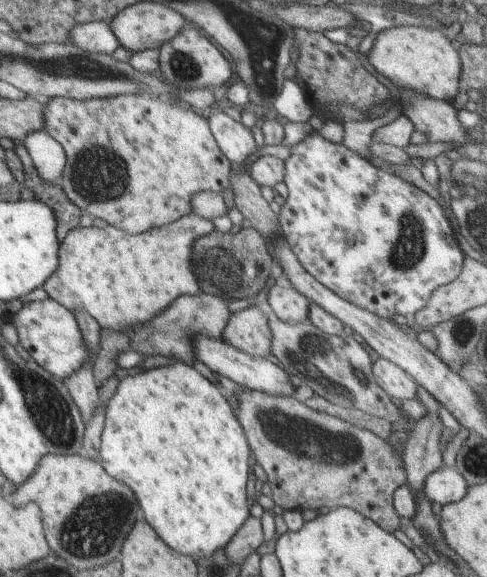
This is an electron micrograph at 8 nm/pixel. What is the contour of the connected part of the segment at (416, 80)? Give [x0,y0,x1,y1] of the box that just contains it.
[367,26,461,102]

